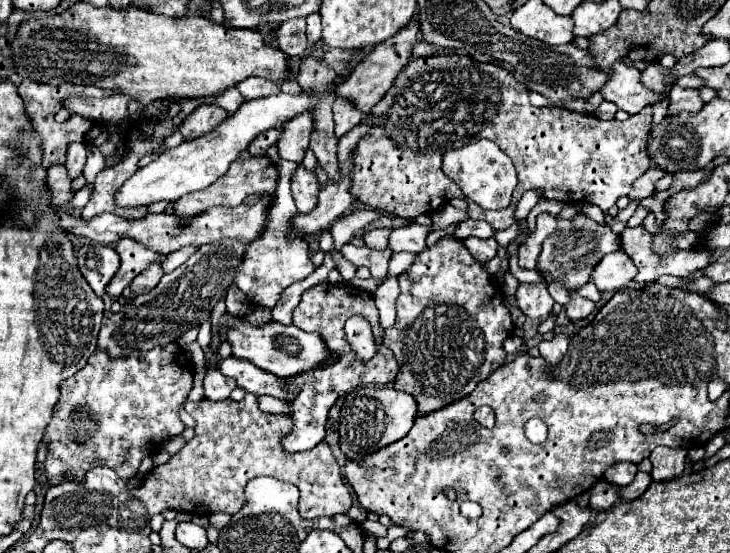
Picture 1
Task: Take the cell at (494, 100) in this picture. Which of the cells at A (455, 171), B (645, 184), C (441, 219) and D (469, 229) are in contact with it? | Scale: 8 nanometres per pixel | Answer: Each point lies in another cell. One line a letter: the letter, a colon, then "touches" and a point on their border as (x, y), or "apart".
A: touches (459, 186)
B: touches (637, 179)
C: touches (440, 207)
D: touches (485, 221)

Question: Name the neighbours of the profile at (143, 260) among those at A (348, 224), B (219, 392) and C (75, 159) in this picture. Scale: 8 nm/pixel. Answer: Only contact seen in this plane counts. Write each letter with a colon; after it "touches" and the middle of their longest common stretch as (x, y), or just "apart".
A: apart
B: apart
C: apart

